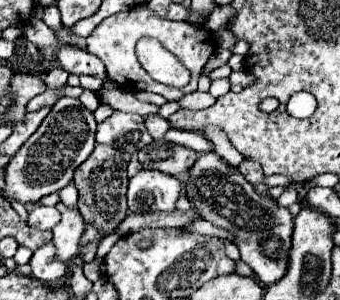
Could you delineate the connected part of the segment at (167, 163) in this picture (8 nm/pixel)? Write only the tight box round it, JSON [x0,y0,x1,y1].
[139,139,197,177]

